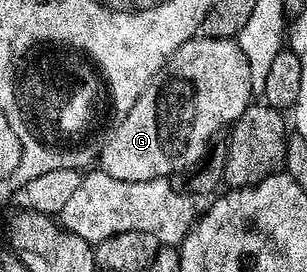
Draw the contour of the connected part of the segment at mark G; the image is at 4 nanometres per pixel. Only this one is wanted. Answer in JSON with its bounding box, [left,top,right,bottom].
[100,37,252,182]

